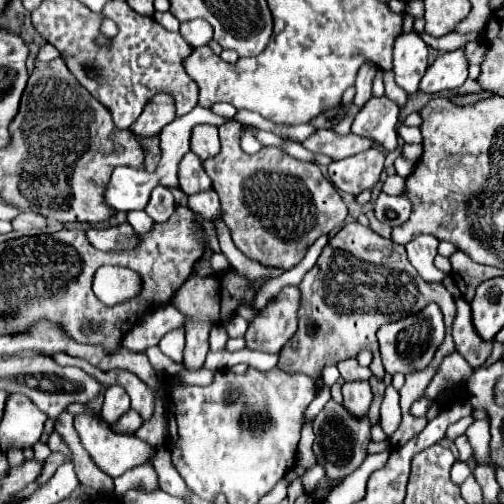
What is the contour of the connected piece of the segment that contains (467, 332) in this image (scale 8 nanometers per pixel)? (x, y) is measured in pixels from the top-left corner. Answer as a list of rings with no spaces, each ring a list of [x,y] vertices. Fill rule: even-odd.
[[[457,299],[457,317],[453,323],[453,341],[457,351],[463,355],[463,359],[471,367],[481,367],[491,351],[493,351],[493,339],[485,341],[481,335],[477,335],[469,311],[469,303],[463,299]]]

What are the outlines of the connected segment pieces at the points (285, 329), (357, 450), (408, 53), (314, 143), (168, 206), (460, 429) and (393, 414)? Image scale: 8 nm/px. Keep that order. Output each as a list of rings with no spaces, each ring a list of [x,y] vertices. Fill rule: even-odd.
[[[283,287],[283,291],[249,321],[245,341],[249,349],[263,353],[279,353],[299,327],[299,287]]]
[[[333,399],[327,401],[327,405],[319,411],[319,415],[313,421],[313,431],[315,431],[313,451],[317,455],[317,463],[325,467],[329,477],[333,479],[347,477],[363,463],[363,459],[367,457],[367,443],[371,441],[369,427],[371,421],[367,415],[355,417],[343,403],[337,403]]]
[[[411,31],[395,39],[393,53],[393,73],[395,83],[407,93],[417,93],[419,81],[427,69],[427,45],[423,39]]]
[[[319,129],[315,135],[311,135],[311,139],[307,139],[307,149],[313,153],[323,153],[327,157],[331,157],[333,161],[357,155],[361,151],[367,151],[371,147],[369,139],[363,139],[359,135],[337,135],[329,129]]]
[[[155,187],[151,193],[151,199],[145,207],[145,213],[155,221],[155,223],[163,223],[171,217],[171,211],[175,209],[175,201],[173,195],[167,187]]]
[[[463,417],[461,421],[453,423],[453,425],[447,429],[445,437],[447,437],[449,441],[455,441],[459,435],[463,435],[463,433],[465,433],[465,429],[467,429],[471,423],[473,423],[473,417]]]
[[[393,385],[385,389],[385,397],[381,403],[381,427],[391,437],[393,431],[401,423],[401,409],[399,409],[399,393]]]

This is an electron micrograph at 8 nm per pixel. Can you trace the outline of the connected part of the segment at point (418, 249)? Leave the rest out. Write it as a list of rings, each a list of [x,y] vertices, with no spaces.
[[[417,235],[413,241],[409,241],[405,245],[411,265],[429,283],[439,283],[445,277],[445,273],[441,273],[433,265],[433,259],[437,255],[437,245],[439,245],[439,241],[433,235]]]

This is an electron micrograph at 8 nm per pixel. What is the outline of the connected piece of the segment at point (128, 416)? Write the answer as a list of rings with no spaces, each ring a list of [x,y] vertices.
[[[129,409],[129,411],[123,415],[123,419],[119,419],[119,423],[111,425],[111,429],[113,429],[113,431],[119,431],[119,433],[133,435],[133,433],[135,433],[135,431],[137,431],[141,425],[143,425],[143,419],[141,419],[141,415],[139,415],[137,411]]]

